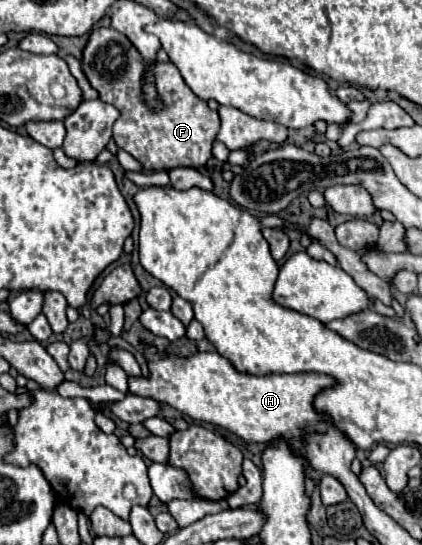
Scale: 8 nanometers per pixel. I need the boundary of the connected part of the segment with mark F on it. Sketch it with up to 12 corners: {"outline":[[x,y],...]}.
{"outline":[[111,27],[93,29],[81,69],[121,113],[113,133],[145,171],[205,165],[219,113],[171,61],[147,65]]}

